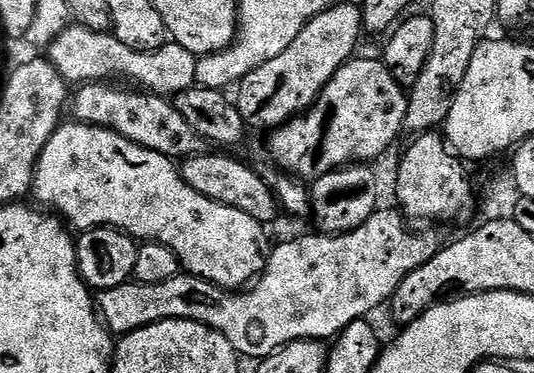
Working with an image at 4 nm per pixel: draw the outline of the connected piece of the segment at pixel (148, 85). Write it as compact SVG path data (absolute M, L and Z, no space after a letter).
M77 24L70 25L47 47L48 60L72 84L103 81L112 76L132 80L154 94L173 96L196 84L197 55L175 41L169 41L154 53L135 52L116 40L113 33L96 33Z

